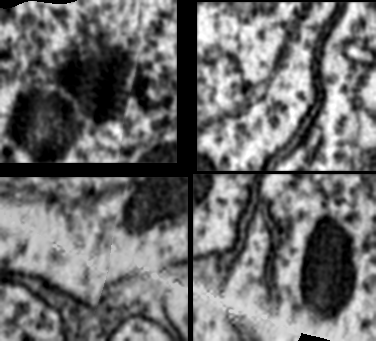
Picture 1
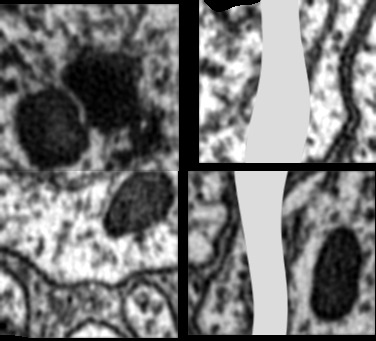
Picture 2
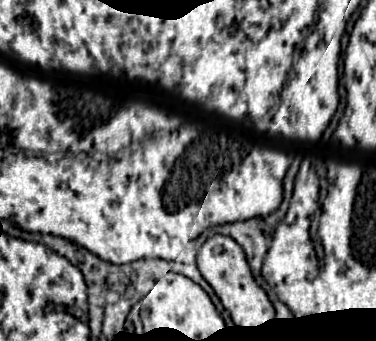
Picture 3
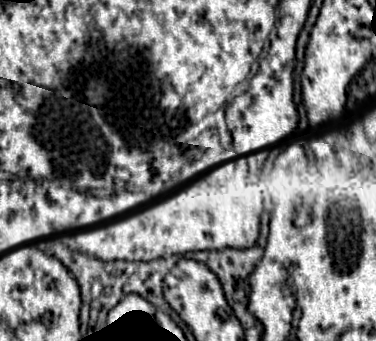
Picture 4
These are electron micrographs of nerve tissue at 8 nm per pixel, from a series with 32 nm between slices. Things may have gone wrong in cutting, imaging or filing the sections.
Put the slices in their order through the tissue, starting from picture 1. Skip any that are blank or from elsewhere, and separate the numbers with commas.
1, 3, 2, 4

